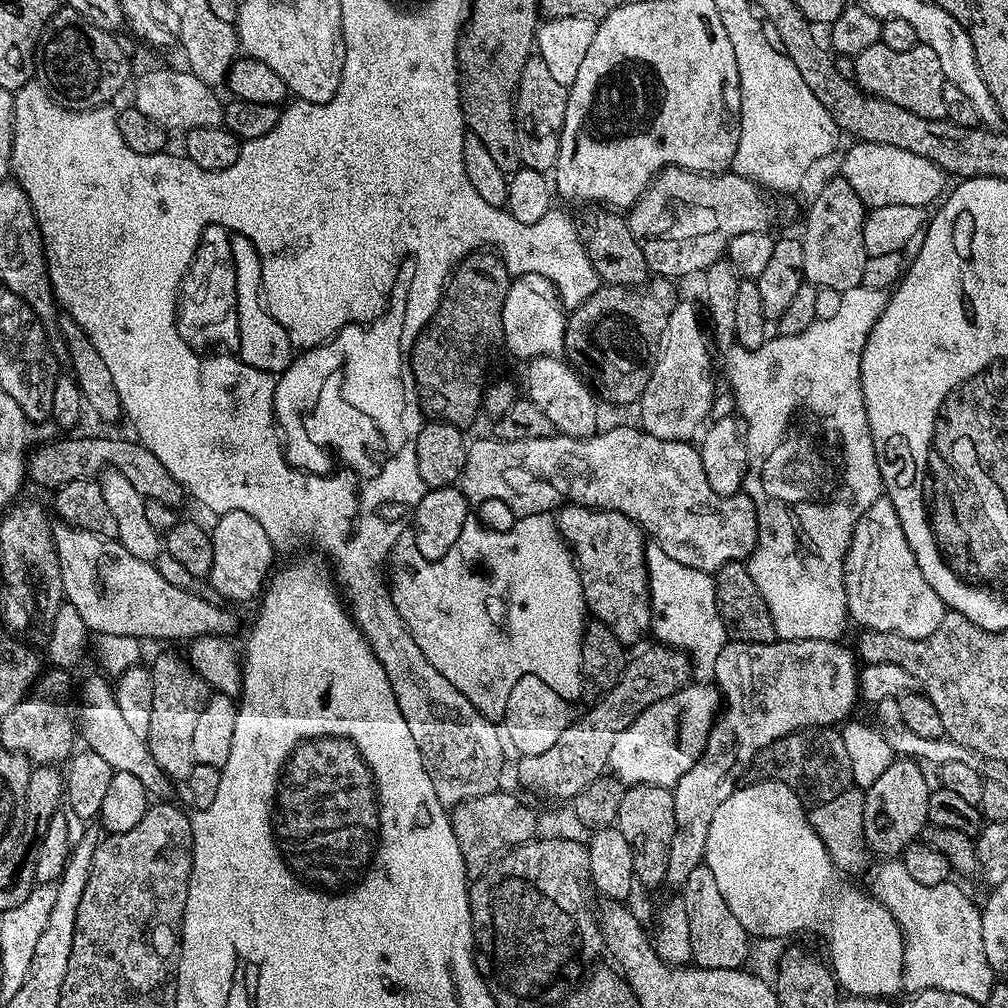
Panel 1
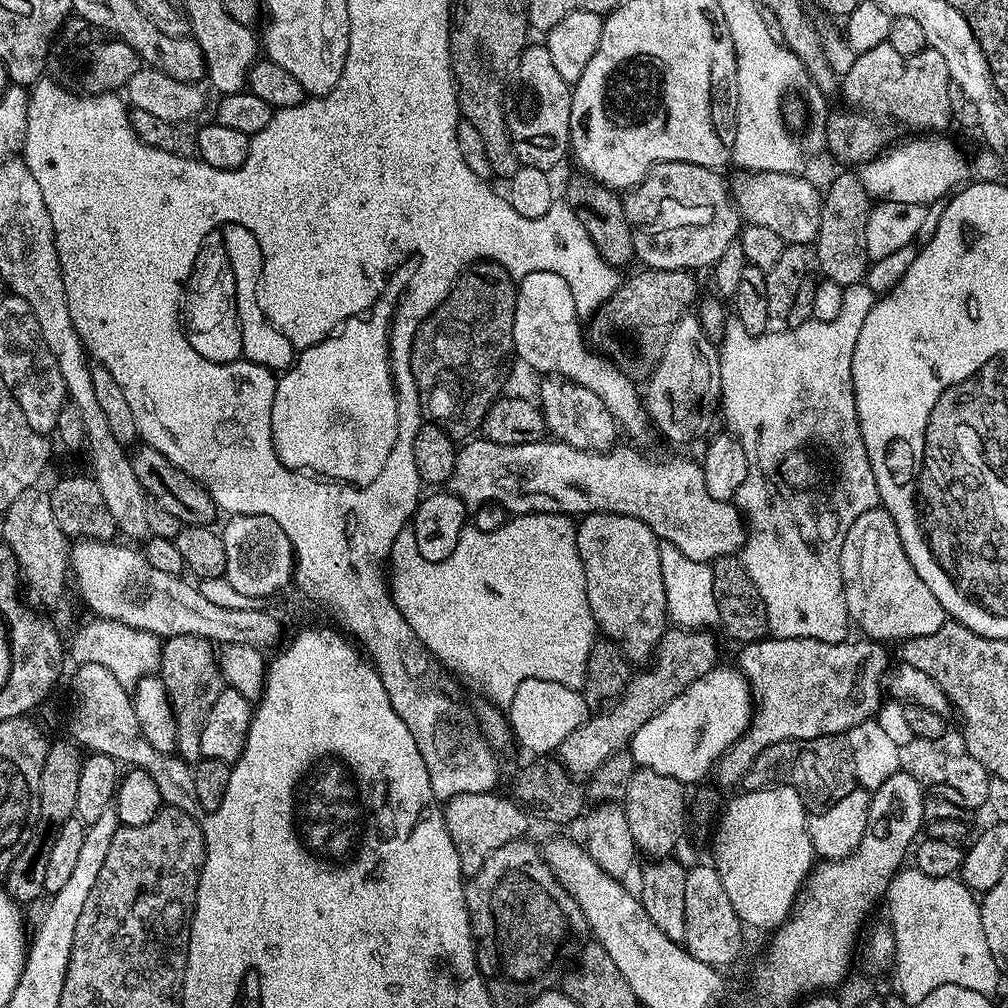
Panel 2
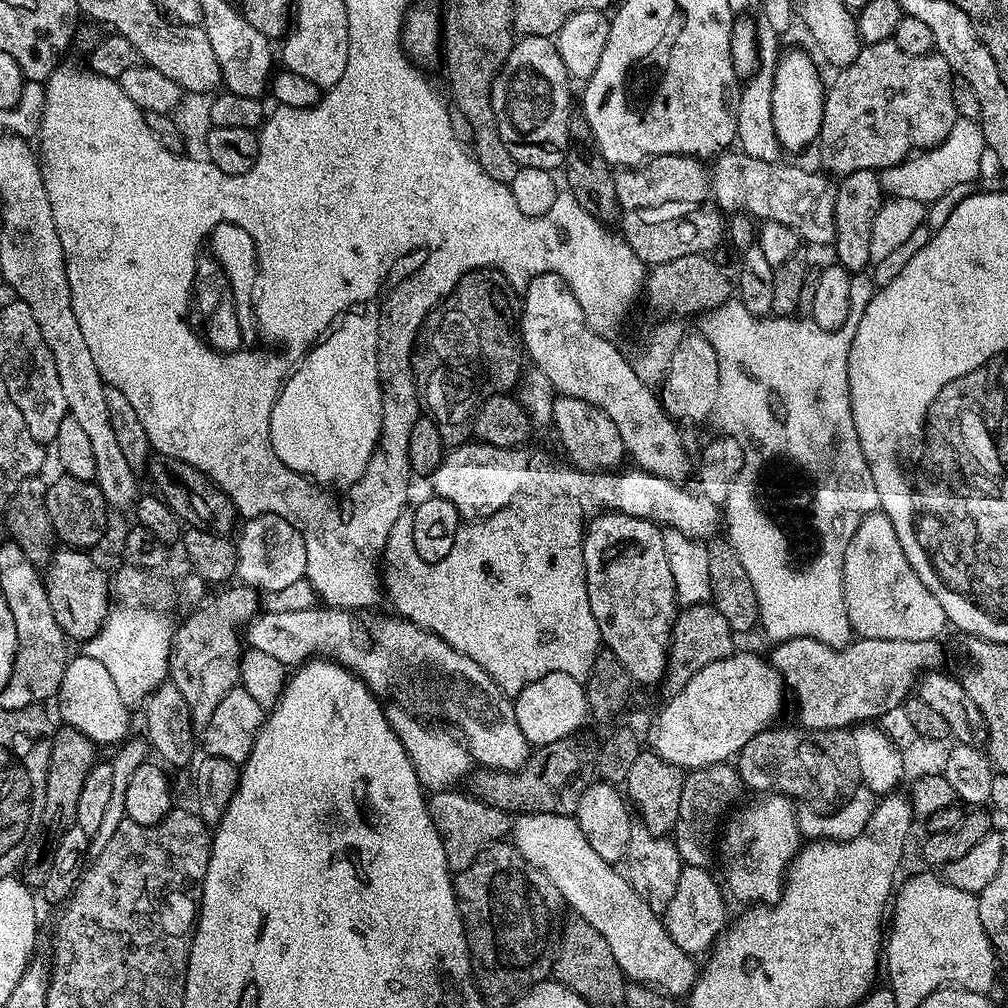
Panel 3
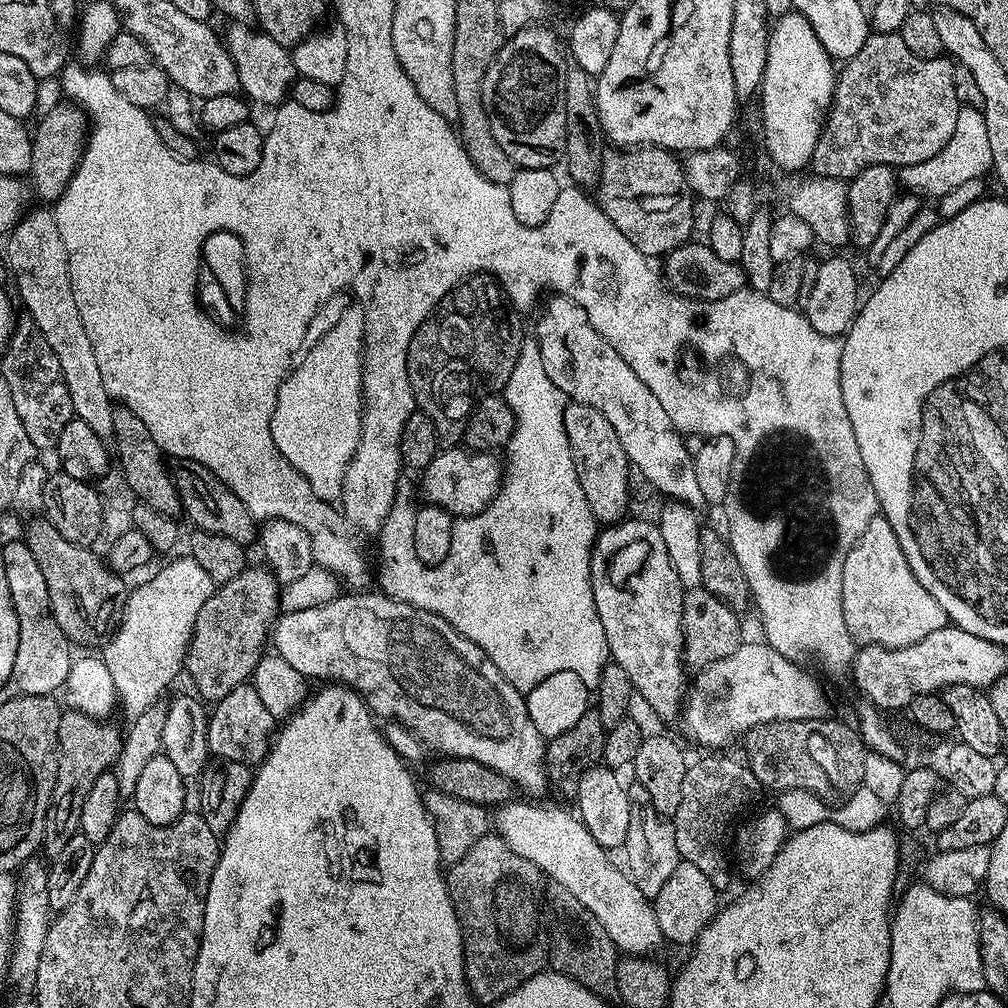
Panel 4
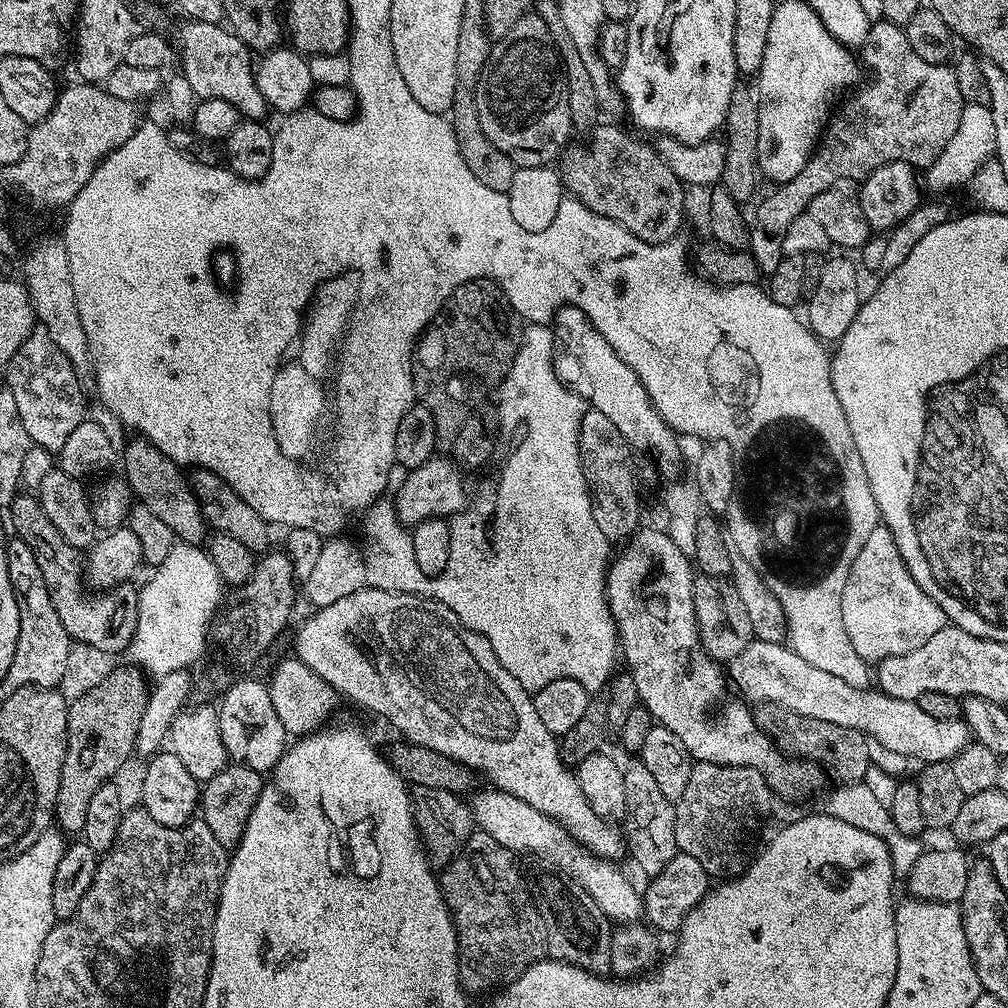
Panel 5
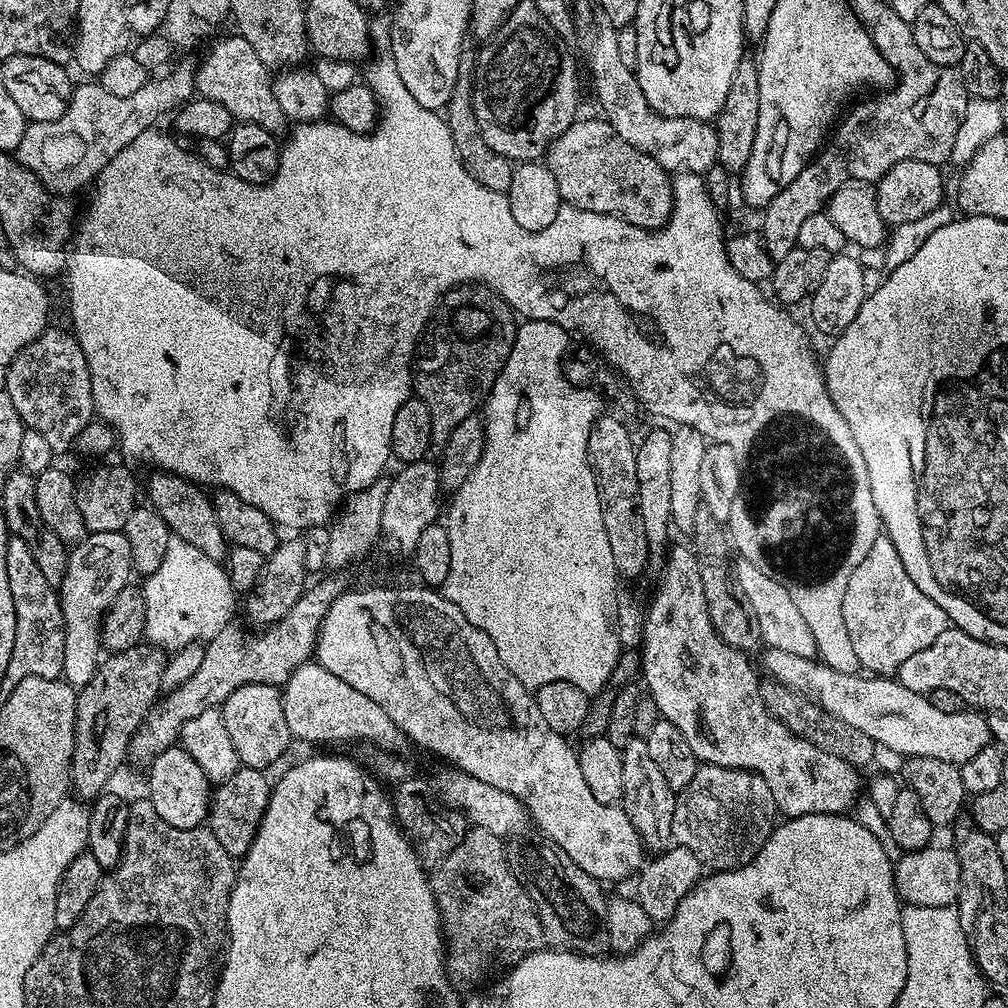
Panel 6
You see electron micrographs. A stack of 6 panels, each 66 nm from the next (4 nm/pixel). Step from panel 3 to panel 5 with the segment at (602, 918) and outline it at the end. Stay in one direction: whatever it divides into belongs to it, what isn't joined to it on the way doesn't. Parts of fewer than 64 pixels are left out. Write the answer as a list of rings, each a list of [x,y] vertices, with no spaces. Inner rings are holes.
[[[488,786],[485,789],[485,792],[477,791],[472,797],[477,796],[470,800],[472,823],[479,831],[490,834],[494,842],[513,854],[529,852],[532,856],[541,856],[545,865],[555,868],[569,881],[579,885],[583,895],[609,921],[625,925],[641,919],[644,911],[641,893],[638,888],[636,892],[635,886],[616,869],[615,863],[581,848],[560,823],[542,814],[542,810],[534,810],[530,802],[522,802],[522,798],[514,798],[514,794],[506,794],[499,788]]]

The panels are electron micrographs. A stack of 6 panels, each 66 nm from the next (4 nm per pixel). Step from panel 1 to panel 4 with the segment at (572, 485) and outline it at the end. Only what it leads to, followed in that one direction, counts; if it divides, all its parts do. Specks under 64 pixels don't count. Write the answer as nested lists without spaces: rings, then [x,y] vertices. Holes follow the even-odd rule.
[[[464,446],[452,447],[456,448],[448,448],[445,452],[444,449],[437,451],[436,457],[430,462],[430,466],[422,469],[422,496],[427,503],[436,504],[440,508],[445,508],[447,512],[451,512],[453,517],[473,516],[482,510],[486,510],[486,506],[492,504],[492,499],[500,488],[502,464],[501,461],[495,460],[495,455],[492,452],[474,452]]]

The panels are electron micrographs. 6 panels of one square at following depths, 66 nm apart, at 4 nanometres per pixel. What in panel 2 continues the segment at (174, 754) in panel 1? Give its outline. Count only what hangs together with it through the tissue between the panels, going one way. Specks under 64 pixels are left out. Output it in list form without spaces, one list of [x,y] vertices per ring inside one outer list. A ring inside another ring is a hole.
[[[190,634],[167,637],[160,646],[158,677],[164,683],[169,705],[176,720],[175,751],[181,760],[199,761],[201,759],[200,731],[204,719],[206,714],[210,714],[210,706],[218,702],[218,694],[226,687],[212,641]]]

